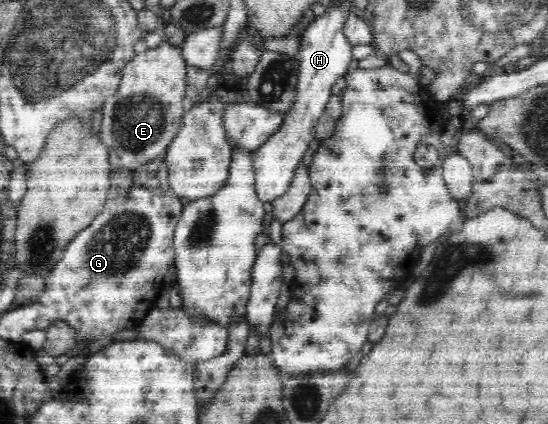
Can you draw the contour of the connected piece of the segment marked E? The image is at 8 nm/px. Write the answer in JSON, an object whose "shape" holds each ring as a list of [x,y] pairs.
{"shape":[[[164,37],[158,47],[135,54],[122,70],[117,93],[104,102],[99,134],[101,142],[109,148],[109,164],[114,170],[134,170],[150,163],[167,151],[181,129],[187,63],[180,47],[171,46],[167,41]]]}

